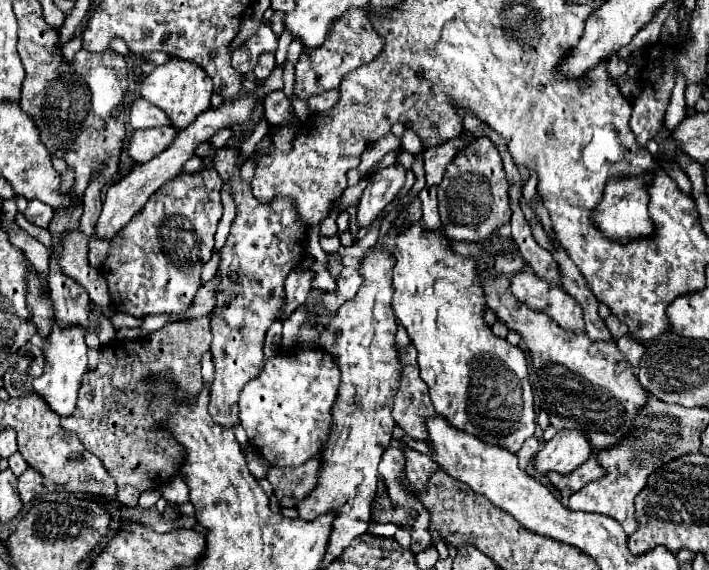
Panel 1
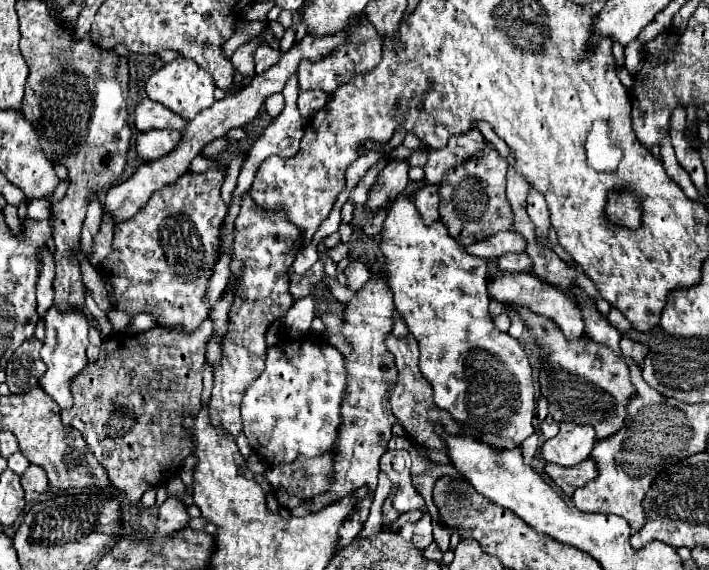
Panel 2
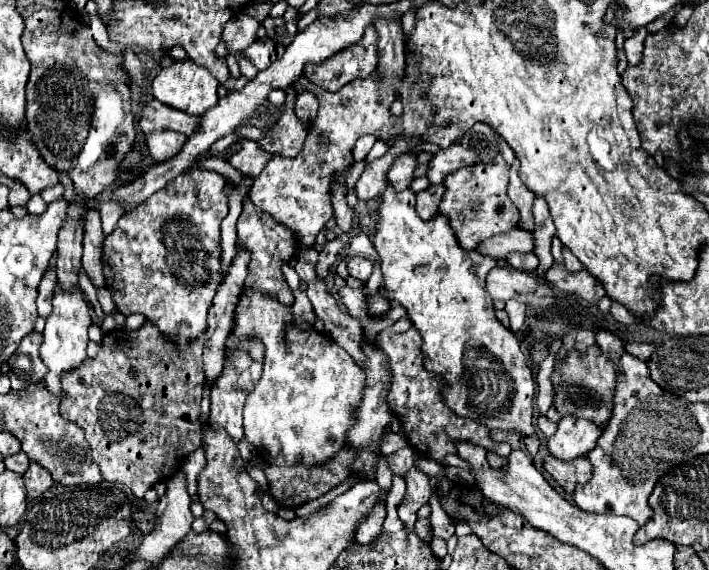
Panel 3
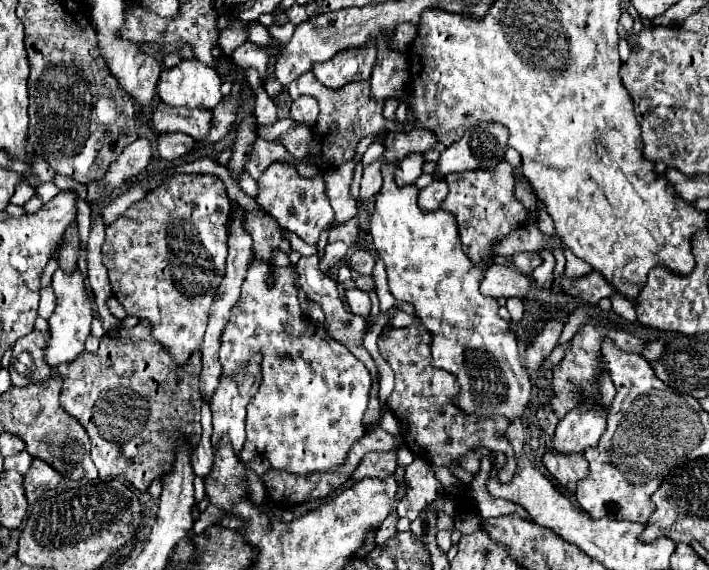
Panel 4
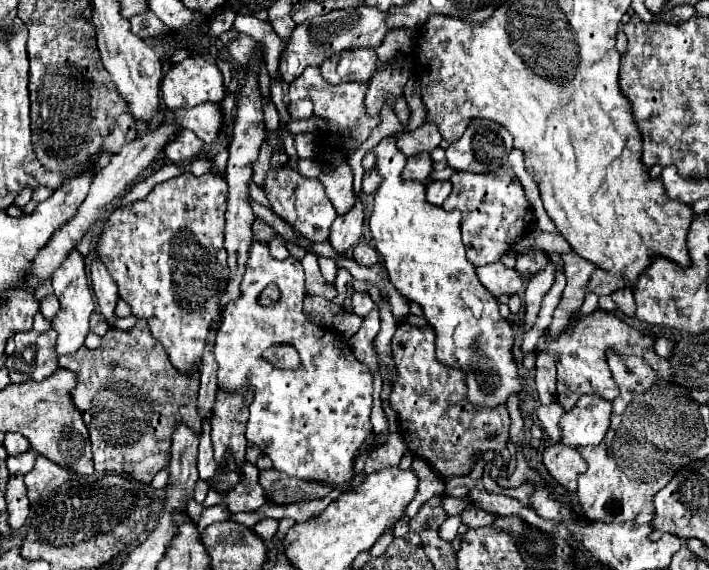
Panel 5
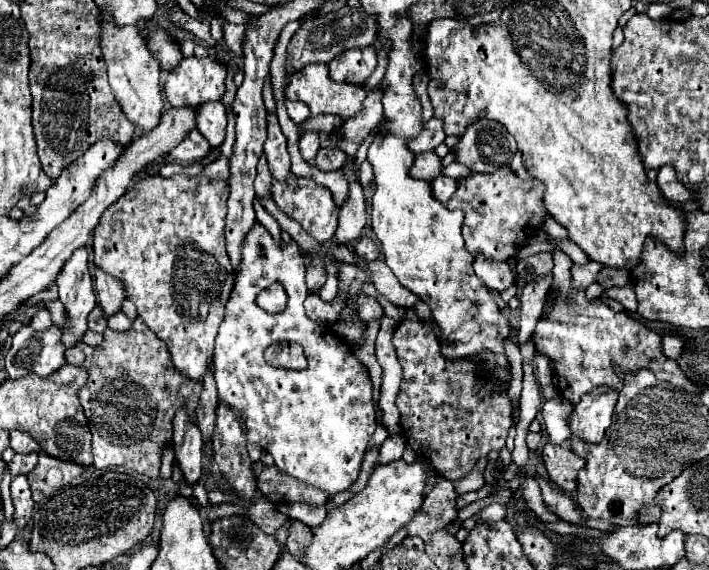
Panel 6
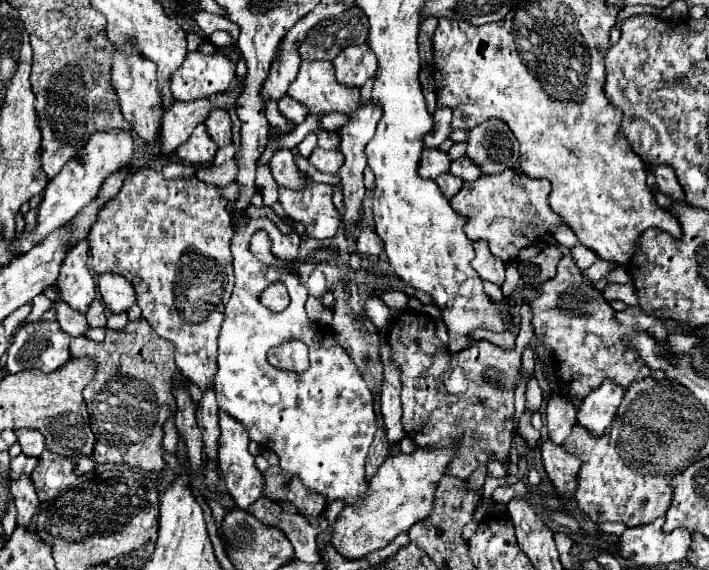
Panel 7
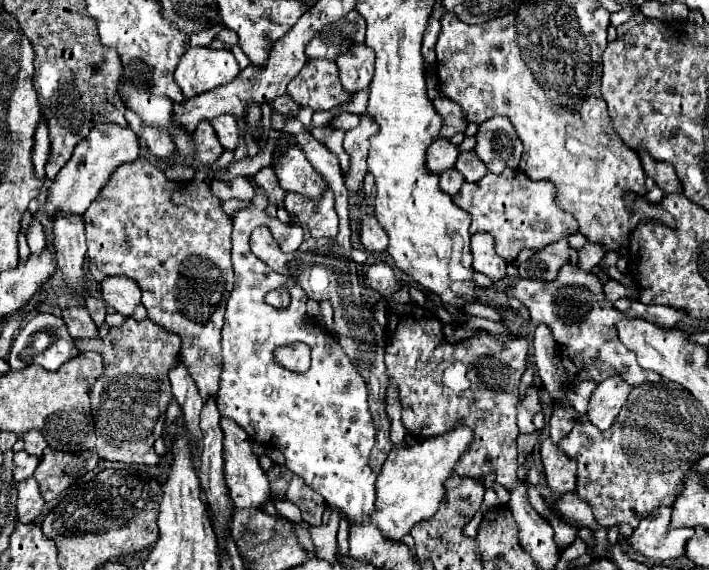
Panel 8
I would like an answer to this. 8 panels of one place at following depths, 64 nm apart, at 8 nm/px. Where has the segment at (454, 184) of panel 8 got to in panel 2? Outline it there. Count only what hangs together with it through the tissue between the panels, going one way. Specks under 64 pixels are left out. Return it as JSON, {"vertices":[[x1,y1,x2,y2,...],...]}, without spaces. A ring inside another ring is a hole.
{"vertices":[[426,184,422,190,418,190,414,194,414,204,416,204,424,224,432,224,434,220,438,220,438,202,440,202,438,186]]}

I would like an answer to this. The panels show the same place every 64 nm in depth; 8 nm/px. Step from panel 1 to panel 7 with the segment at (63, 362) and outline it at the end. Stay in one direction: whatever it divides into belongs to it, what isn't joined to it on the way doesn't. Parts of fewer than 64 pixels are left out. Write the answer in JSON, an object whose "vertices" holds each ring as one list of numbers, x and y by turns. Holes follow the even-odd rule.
{"vertices":[[80,240,78,244,66,250,66,258,60,266,58,276,62,300,80,312,86,312,90,302,96,298,94,276,86,266,86,258,88,258,88,242]]}

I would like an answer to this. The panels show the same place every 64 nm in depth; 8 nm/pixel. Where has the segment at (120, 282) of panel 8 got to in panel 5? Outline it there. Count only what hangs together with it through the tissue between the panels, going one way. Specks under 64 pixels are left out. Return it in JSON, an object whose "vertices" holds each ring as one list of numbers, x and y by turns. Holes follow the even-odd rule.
{"vertices":[[94,258,92,268,90,268,90,280,92,280,94,294,98,298,98,312,106,318,106,322,112,322,116,302,120,300,118,286,110,278,108,270,104,270,104,266,100,264,100,260,96,260,96,258]]}

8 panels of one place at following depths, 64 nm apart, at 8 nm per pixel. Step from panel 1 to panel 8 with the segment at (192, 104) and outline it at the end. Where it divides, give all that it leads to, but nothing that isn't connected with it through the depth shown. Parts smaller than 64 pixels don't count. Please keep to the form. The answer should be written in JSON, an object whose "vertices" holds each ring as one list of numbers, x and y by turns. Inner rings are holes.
{"vertices":[[192,46,180,58,174,78,186,98,192,98,226,84,236,78,238,72,240,66,228,48,214,50,210,46]]}

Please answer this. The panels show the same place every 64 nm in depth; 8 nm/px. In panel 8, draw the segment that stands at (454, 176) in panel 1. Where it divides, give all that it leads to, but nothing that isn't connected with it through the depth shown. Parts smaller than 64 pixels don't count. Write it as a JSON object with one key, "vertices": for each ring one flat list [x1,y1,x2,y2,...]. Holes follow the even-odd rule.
{"vertices":[[506,168,502,174,488,172,474,184,464,182,454,200,472,216,470,234,490,232,496,240,496,252,506,262,514,262,522,248,538,252,544,246,578,232,578,220,556,204,556,186,548,180,534,182,522,170]]}

